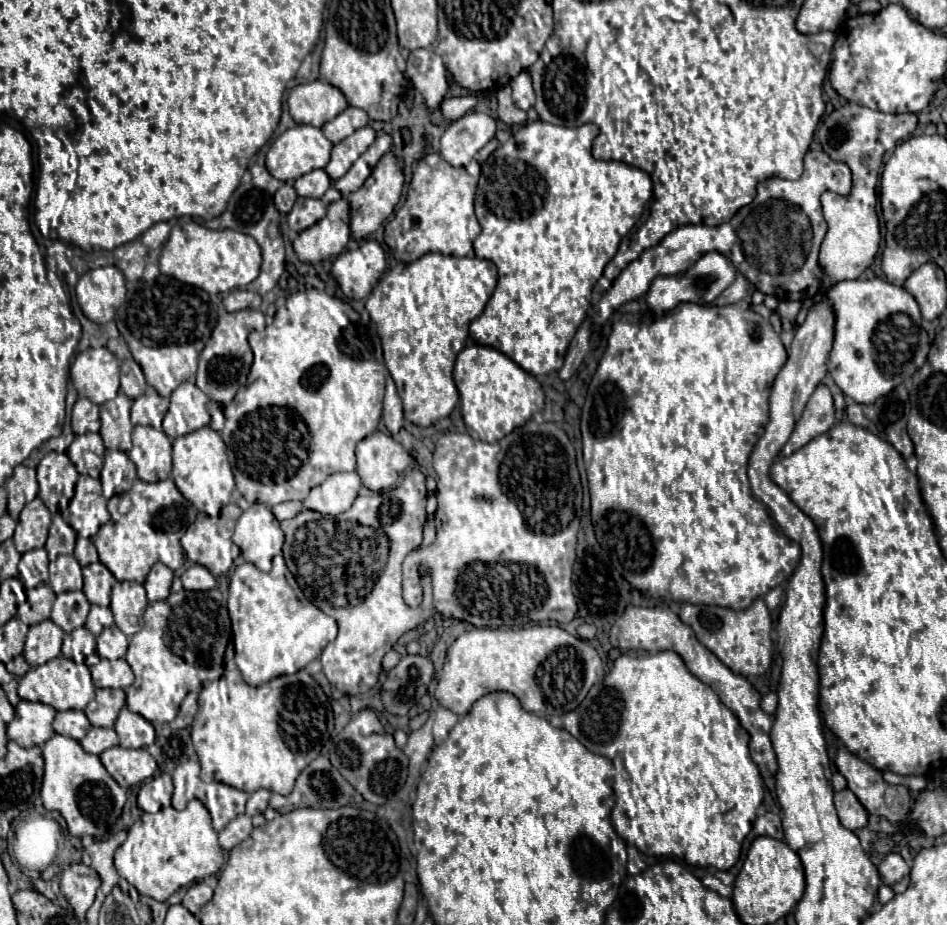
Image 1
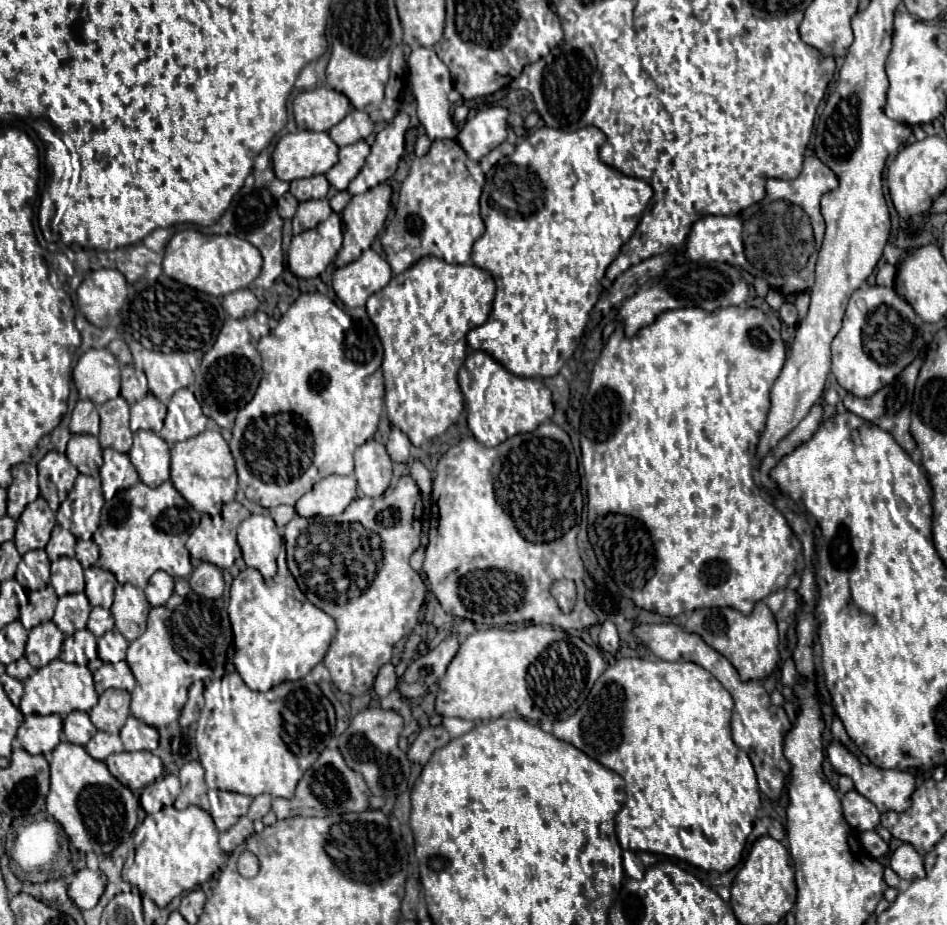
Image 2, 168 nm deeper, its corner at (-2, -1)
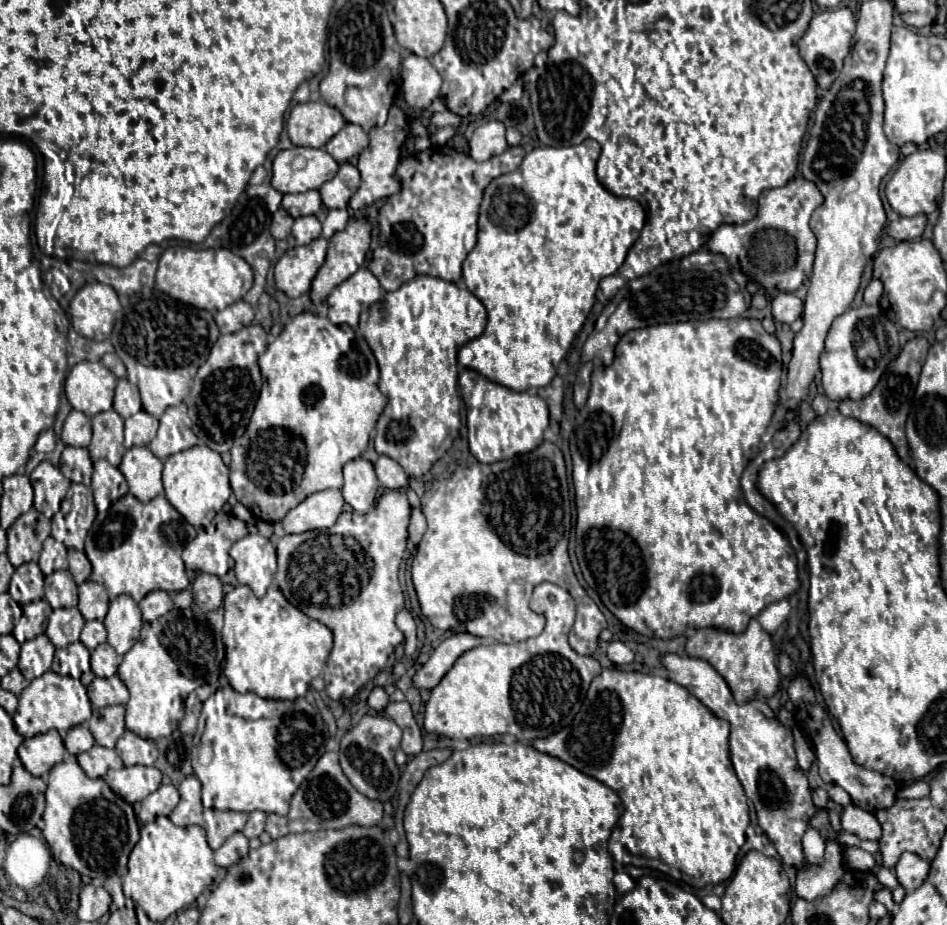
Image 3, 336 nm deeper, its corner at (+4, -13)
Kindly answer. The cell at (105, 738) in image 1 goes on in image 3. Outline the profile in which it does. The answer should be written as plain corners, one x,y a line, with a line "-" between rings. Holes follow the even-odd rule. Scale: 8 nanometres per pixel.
93,745
89,751
79,753
77,761
79,761
79,765
83,767
83,771
91,779
103,777
107,773
107,769
119,769
119,767
123,767
121,757
113,749
105,749
101,745

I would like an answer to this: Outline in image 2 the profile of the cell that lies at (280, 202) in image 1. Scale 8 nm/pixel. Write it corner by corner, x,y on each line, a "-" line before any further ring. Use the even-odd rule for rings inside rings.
285,193
281,199
279,199
279,215
283,219
293,219
295,211
297,211
297,205
299,201
291,195
291,193

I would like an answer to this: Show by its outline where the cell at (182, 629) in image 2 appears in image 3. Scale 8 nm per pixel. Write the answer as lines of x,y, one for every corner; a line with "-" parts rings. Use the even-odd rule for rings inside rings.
191,607
185,611
173,609
171,613
163,615
161,619
145,623
141,629
139,641
135,643
135,647
131,647
131,651
127,655
123,655
123,661
117,671
121,681
125,683
125,687
131,693
131,697
125,705
125,711
127,711
125,713
125,727
129,731
133,731
135,735
143,735
143,739
151,739
151,741
161,739
161,737
169,737
177,729
177,725
183,717
185,697
191,691
195,691
197,687
217,681
219,673
221,673
223,659
225,659
225,649
221,645
221,651
219,651
211,623
197,607

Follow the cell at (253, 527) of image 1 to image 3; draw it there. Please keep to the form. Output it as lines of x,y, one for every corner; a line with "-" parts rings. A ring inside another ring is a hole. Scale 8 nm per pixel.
249,533
233,543
229,555
235,561
237,581
249,585
257,597
263,597
277,571
275,545
259,533

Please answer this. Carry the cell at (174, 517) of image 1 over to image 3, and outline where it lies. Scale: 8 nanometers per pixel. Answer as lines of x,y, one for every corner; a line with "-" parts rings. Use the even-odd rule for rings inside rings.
127,493
125,497
121,497
119,501
115,501
111,505
111,509
107,511
103,521
99,517
99,521
89,529
89,535
85,541
85,553
93,565
91,581
95,581
103,587
107,585
109,599
113,599
117,595
129,595
137,603
149,591
155,591
155,589
163,589
167,593
183,591
189,585
189,579
185,575
185,565
181,561
181,551
183,551
185,543
187,543
187,523
181,517
181,513
165,499
165,495
157,495
149,503
139,503
139,499
135,499
131,493

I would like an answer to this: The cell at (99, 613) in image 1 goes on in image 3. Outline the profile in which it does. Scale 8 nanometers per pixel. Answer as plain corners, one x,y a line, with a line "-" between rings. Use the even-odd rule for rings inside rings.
87,621
81,631
81,643
87,649
95,649
99,643
107,641
107,631
101,621

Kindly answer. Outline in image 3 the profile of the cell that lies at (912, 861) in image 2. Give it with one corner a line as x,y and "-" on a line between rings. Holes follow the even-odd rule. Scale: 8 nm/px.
903,853
899,863
895,865
895,875
905,891
915,891
917,887
921,887
921,883
927,879
927,873
929,863
915,853

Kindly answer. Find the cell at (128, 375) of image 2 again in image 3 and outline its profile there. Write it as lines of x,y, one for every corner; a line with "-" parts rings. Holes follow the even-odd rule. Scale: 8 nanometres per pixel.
125,377
117,381
117,389
115,389
115,401
113,401
113,409
123,417
131,417
137,411
141,411
141,397
135,385
131,385

